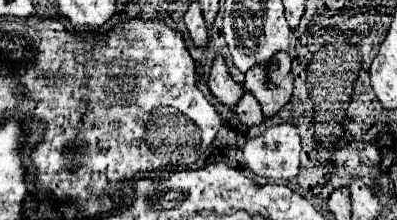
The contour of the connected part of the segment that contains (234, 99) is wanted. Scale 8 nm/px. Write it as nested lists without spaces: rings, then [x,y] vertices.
[[[217,57],[213,67],[211,67],[211,75],[207,81],[211,93],[235,113],[235,105],[239,103],[239,97],[243,97],[243,87],[241,83],[233,81],[231,75],[227,73],[227,65],[223,61],[223,57]]]

